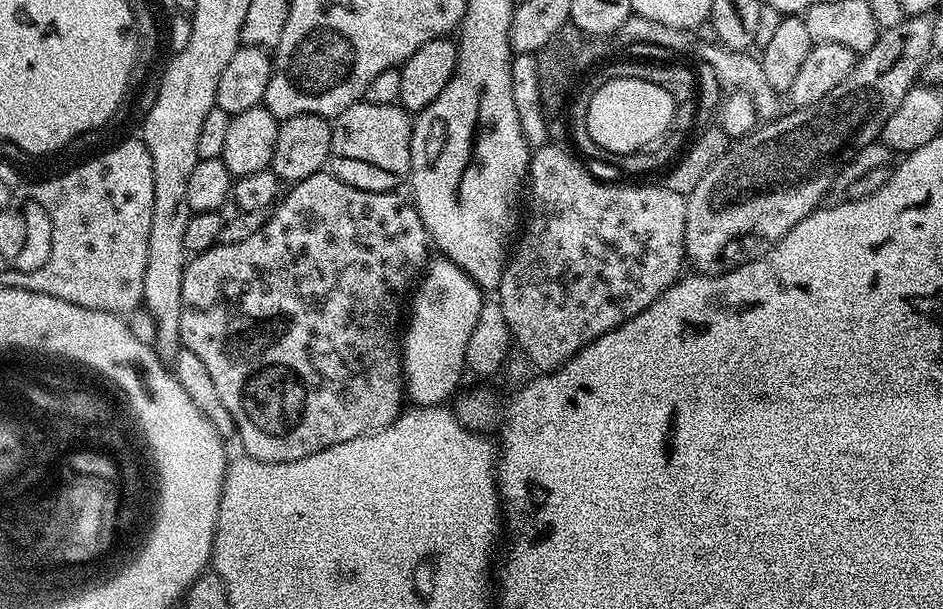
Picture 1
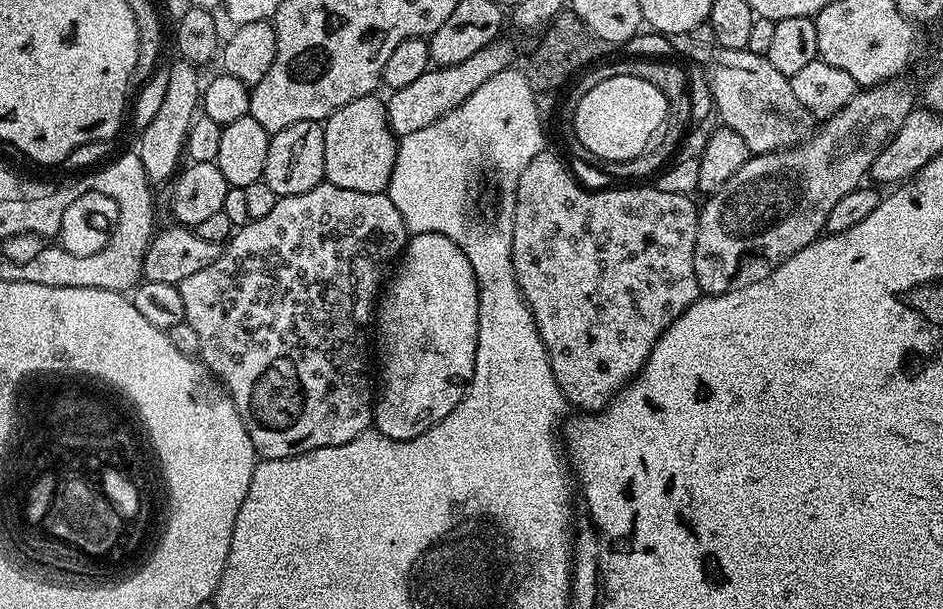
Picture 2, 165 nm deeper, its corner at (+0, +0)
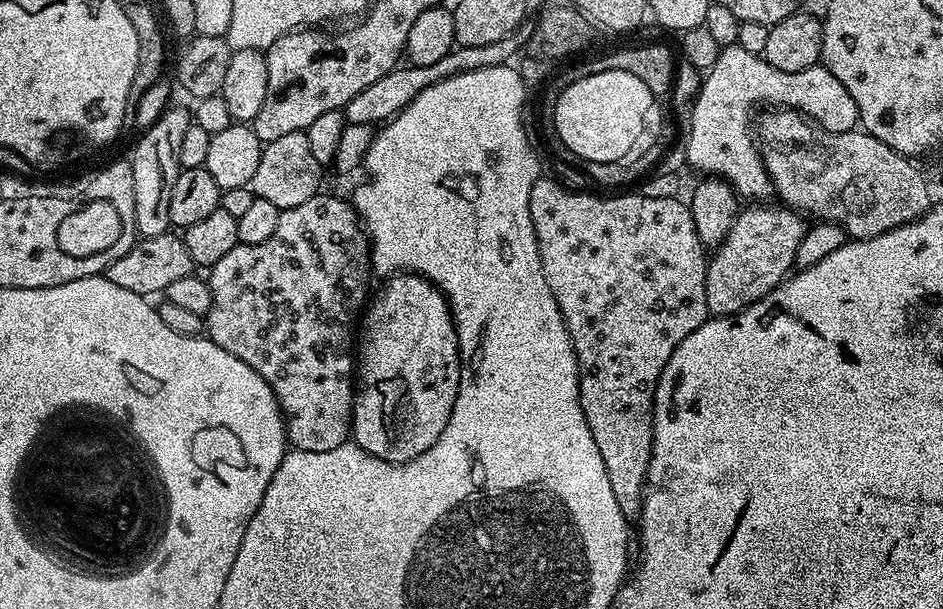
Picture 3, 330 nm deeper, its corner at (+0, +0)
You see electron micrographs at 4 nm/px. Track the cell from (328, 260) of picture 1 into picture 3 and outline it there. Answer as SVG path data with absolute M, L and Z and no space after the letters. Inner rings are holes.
M317 194L302 202L302 206L283 209L278 230L266 242L236 244L230 254L212 265L206 276L212 291L212 305L206 317L208 339L234 354L234 358L242 358L270 386L284 413L287 443L297 452L334 450L334 446L349 443L354 399L354 325L369 299L368 234L347 199L324 195Z

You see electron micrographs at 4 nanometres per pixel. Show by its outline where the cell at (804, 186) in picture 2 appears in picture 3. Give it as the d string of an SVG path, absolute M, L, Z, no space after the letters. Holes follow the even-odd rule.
M744 207L737 211L734 226L730 226L730 234L726 234L724 241L708 260L706 306L712 316L732 316L783 284L793 271L798 242L802 242L804 237L806 220L795 208Z

